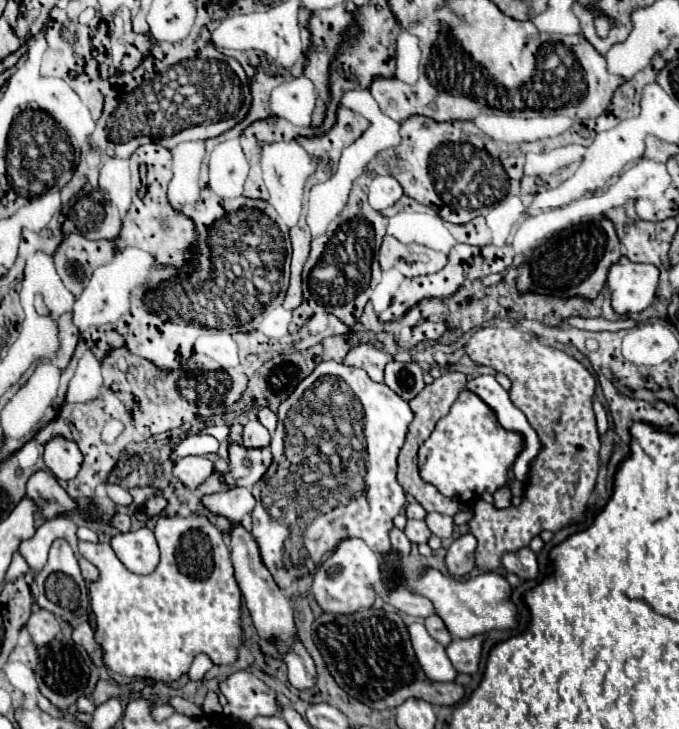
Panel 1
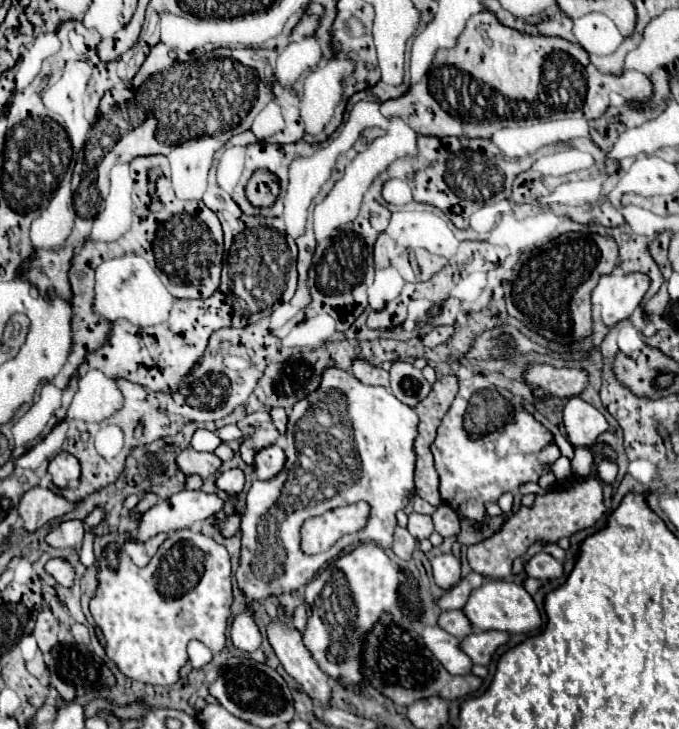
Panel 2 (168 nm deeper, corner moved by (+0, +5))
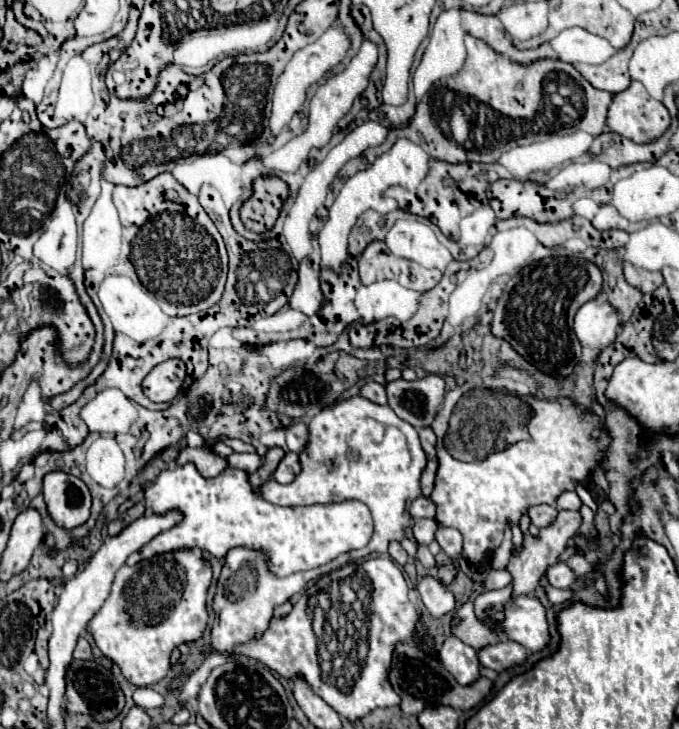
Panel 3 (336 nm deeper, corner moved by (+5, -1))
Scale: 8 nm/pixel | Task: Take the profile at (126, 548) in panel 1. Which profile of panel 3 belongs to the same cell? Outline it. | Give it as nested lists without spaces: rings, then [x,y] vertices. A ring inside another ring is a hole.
[[[192,463],[162,471],[144,491],[146,515],[164,515],[166,511],[180,511],[182,519],[172,529],[158,533],[140,551],[132,553],[126,565],[136,565],[154,555],[202,549],[224,559],[234,547],[262,551],[268,557],[268,571],[276,577],[286,577],[296,571],[316,569],[334,561],[338,555],[362,549],[372,537],[370,509],[362,501],[334,501],[302,507],[280,507],[266,501],[260,489],[252,487],[248,473],[242,469],[224,469],[218,477],[204,479]]]

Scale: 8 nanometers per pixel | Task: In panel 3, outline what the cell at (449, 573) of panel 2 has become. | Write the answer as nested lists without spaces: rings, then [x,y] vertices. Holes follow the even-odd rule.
[[[424,577],[418,583],[418,593],[422,597],[422,603],[426,607],[426,611],[438,619],[446,613],[450,613],[454,609],[454,597],[450,593],[450,589],[446,585],[442,585],[436,577]]]

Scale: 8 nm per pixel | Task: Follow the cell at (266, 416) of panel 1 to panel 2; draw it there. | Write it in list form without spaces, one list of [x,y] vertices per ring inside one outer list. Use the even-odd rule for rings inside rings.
[[[273,407],[273,409],[271,409],[271,421],[273,421],[273,425],[277,427],[277,431],[279,431],[281,435],[285,435],[285,427],[287,427],[287,411],[281,409],[281,407]]]

